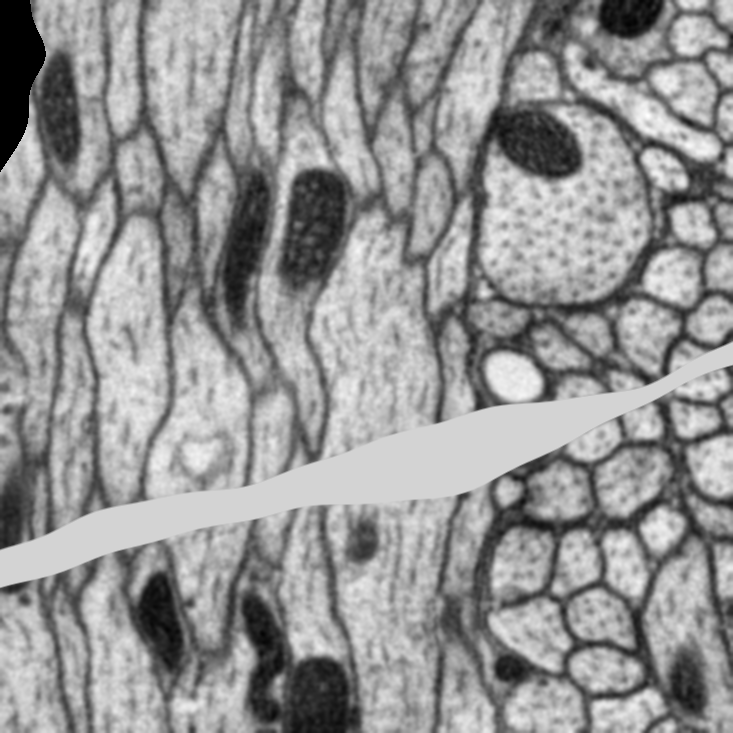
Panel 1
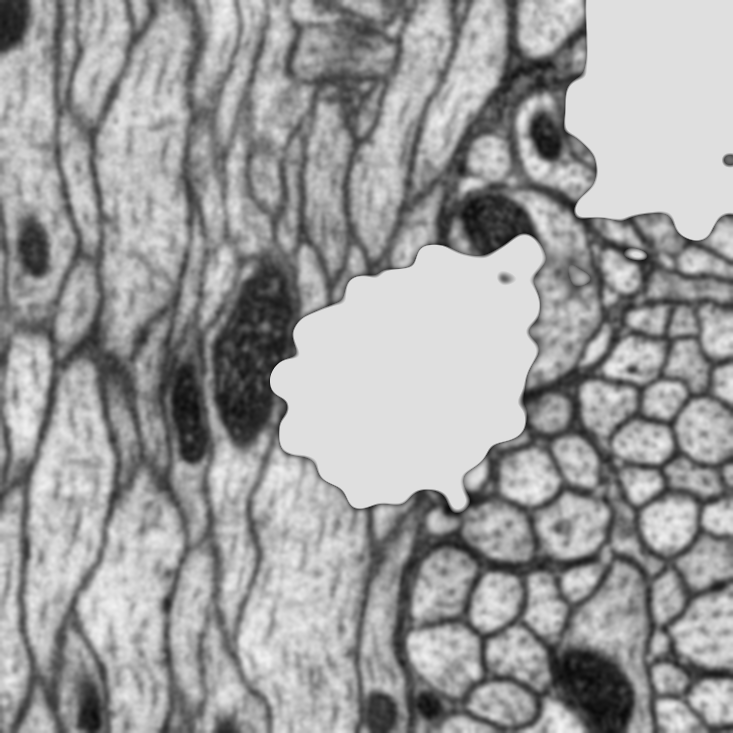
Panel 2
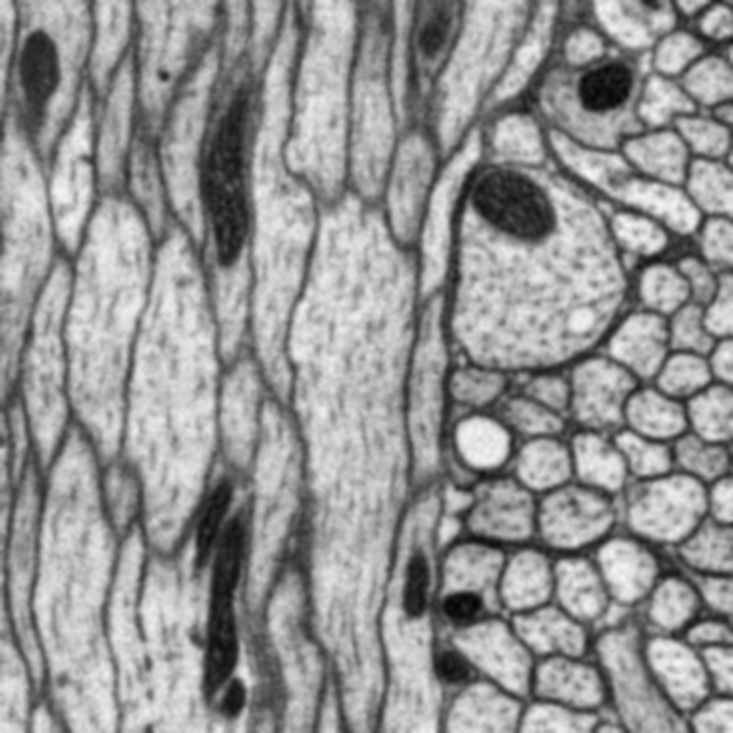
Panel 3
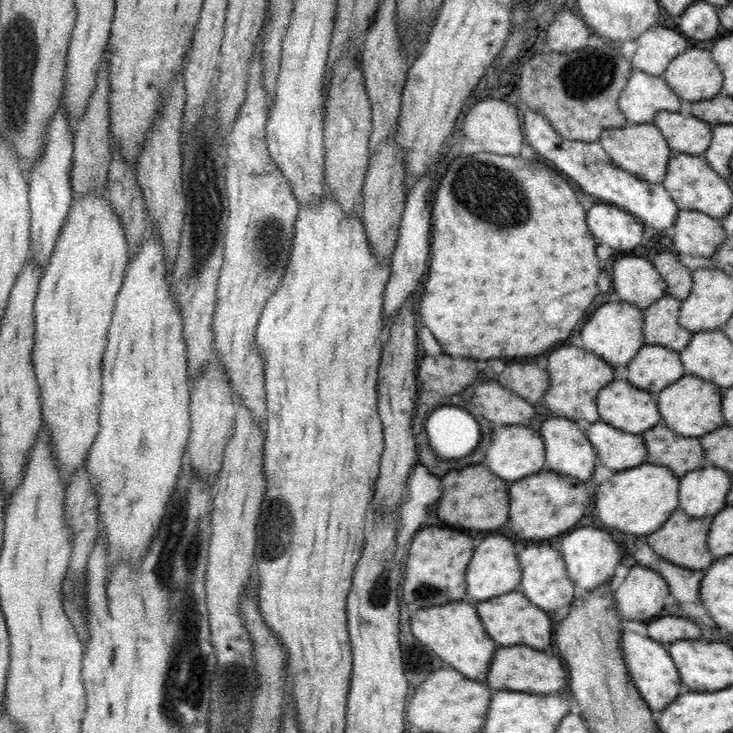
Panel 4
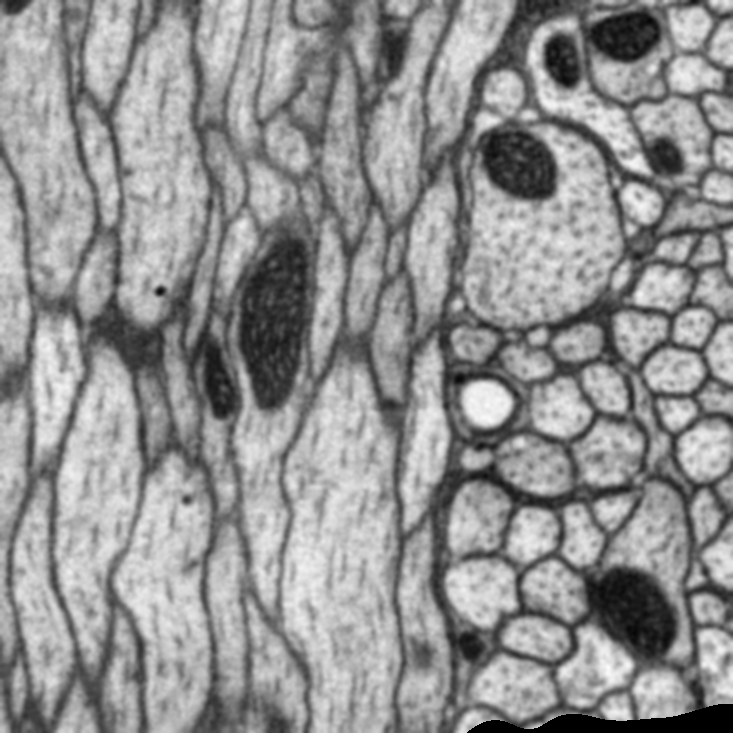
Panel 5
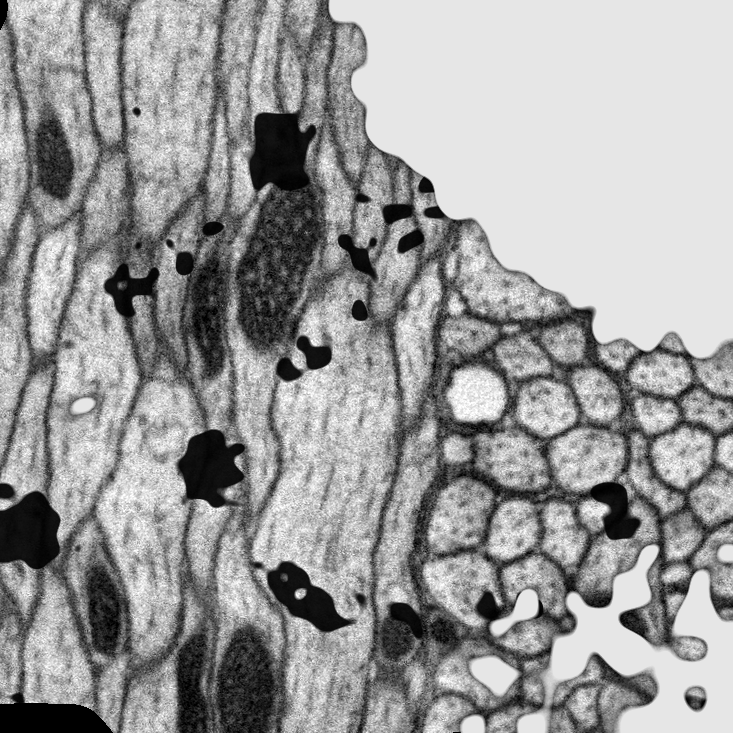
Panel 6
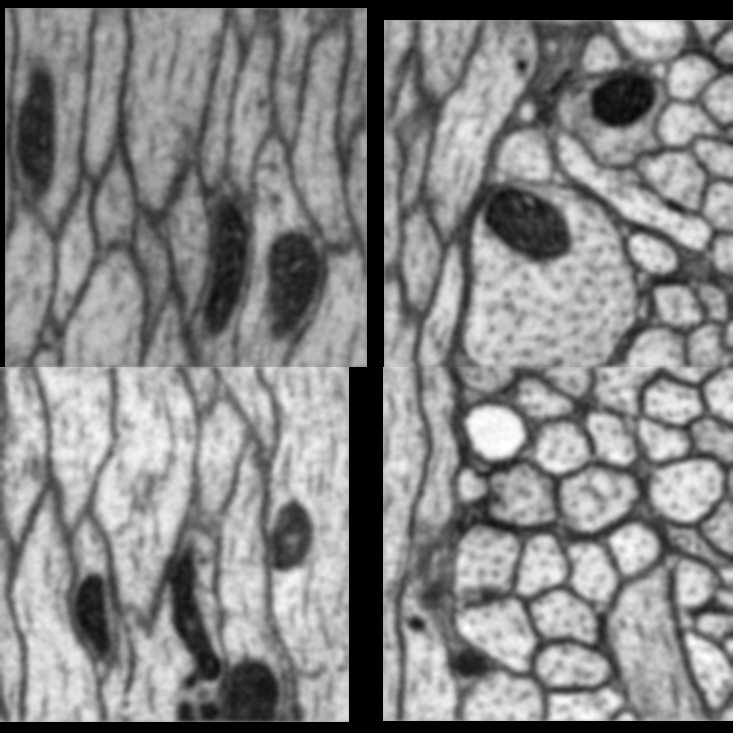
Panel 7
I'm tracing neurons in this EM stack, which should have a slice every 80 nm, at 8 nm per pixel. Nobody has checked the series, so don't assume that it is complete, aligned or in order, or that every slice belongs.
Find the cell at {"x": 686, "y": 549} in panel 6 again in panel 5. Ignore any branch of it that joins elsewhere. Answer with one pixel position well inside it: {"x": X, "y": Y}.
{"x": 705, "y": 514}

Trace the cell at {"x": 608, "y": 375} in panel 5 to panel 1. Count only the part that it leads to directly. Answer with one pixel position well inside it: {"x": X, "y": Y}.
{"x": 642, "y": 420}

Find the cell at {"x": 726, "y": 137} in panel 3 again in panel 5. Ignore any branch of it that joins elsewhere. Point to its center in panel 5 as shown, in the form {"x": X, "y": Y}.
{"x": 726, "y": 114}

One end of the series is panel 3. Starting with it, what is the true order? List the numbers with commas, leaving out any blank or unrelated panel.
3, 4, 7, 1, 6, 2, 5

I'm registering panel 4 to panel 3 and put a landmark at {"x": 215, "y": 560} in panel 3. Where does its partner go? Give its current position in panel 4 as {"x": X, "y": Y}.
{"x": 183, "y": 541}

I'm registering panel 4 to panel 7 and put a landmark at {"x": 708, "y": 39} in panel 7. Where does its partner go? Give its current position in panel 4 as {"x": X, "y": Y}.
{"x": 675, "y": 15}

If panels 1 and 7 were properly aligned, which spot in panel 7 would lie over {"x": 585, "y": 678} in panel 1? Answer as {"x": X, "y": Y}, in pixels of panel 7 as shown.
{"x": 545, "y": 673}

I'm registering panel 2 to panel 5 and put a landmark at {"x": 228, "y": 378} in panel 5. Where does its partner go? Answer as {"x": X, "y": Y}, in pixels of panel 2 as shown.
{"x": 197, "y": 430}

